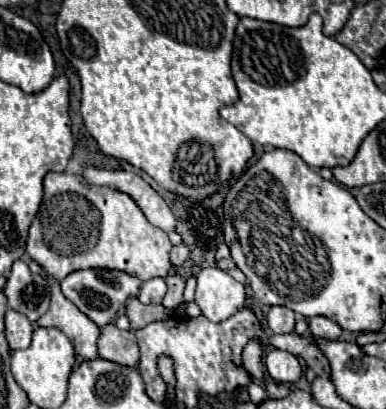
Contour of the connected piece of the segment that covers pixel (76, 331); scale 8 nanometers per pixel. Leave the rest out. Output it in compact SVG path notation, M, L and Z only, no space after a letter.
M49 278L46 280L52 289L50 309L36 323L40 327L60 329L70 339L76 355L84 359L96 359L98 357L96 341L100 337L100 327L62 295L58 282L51 281Z

